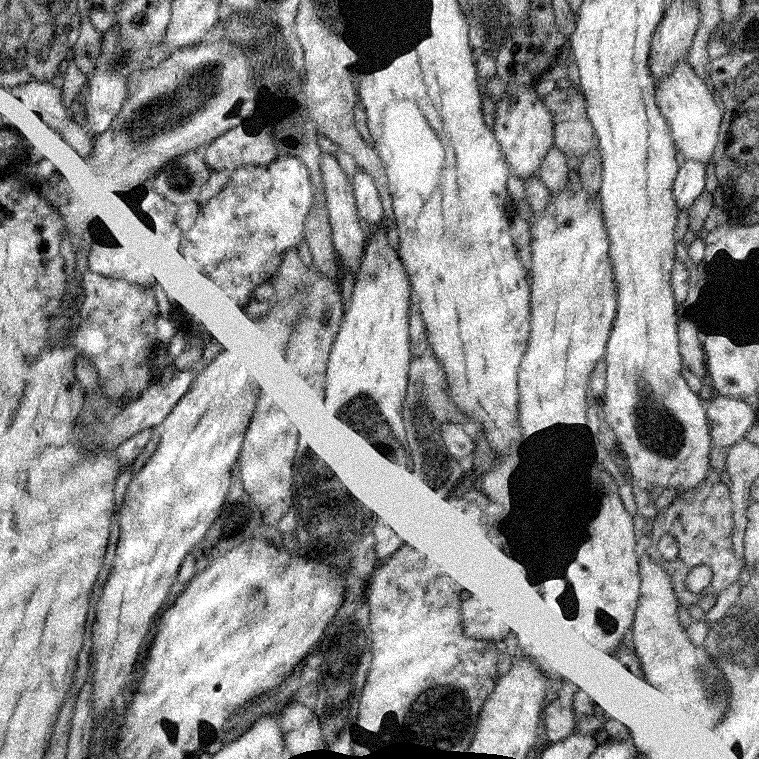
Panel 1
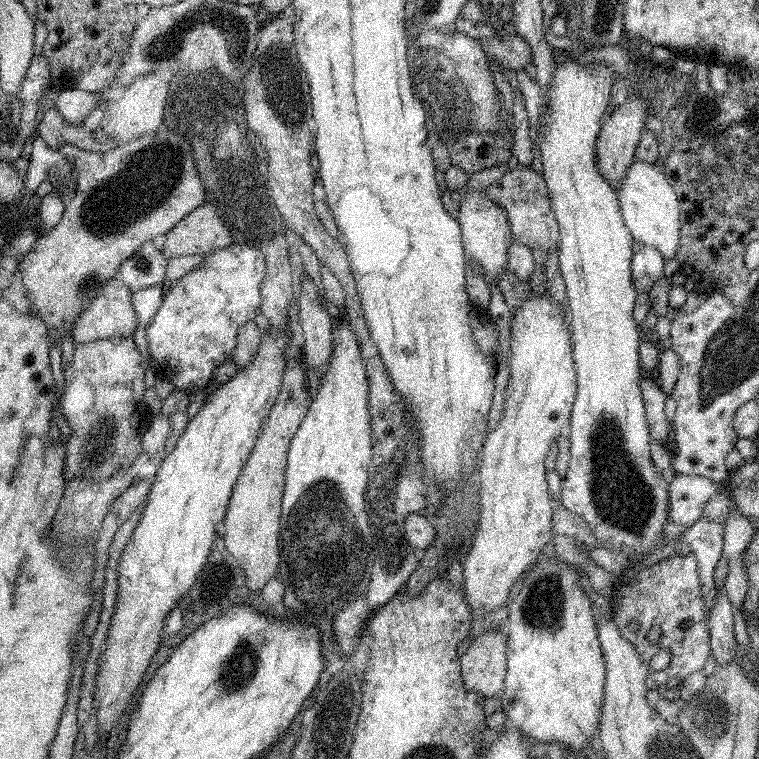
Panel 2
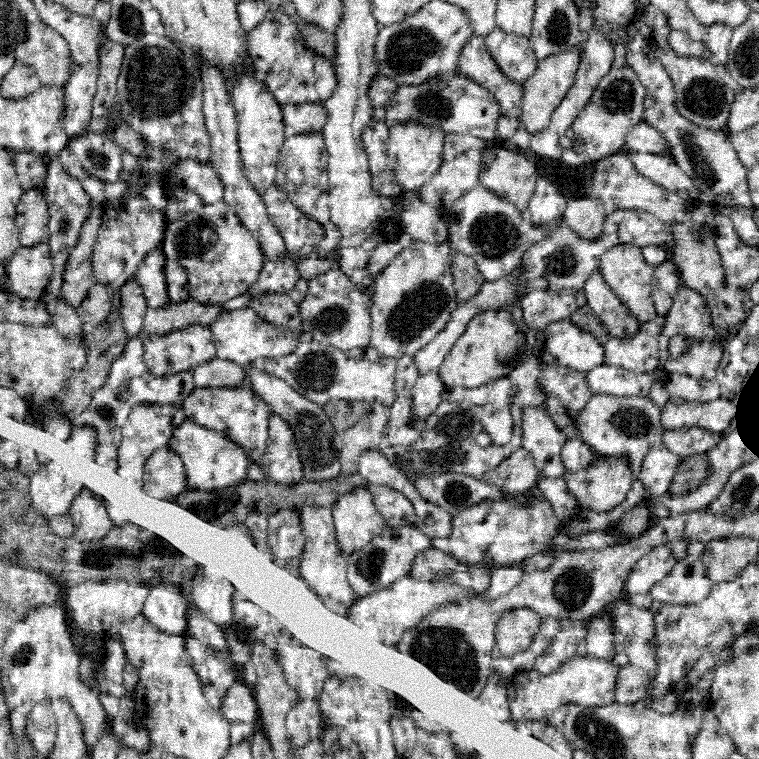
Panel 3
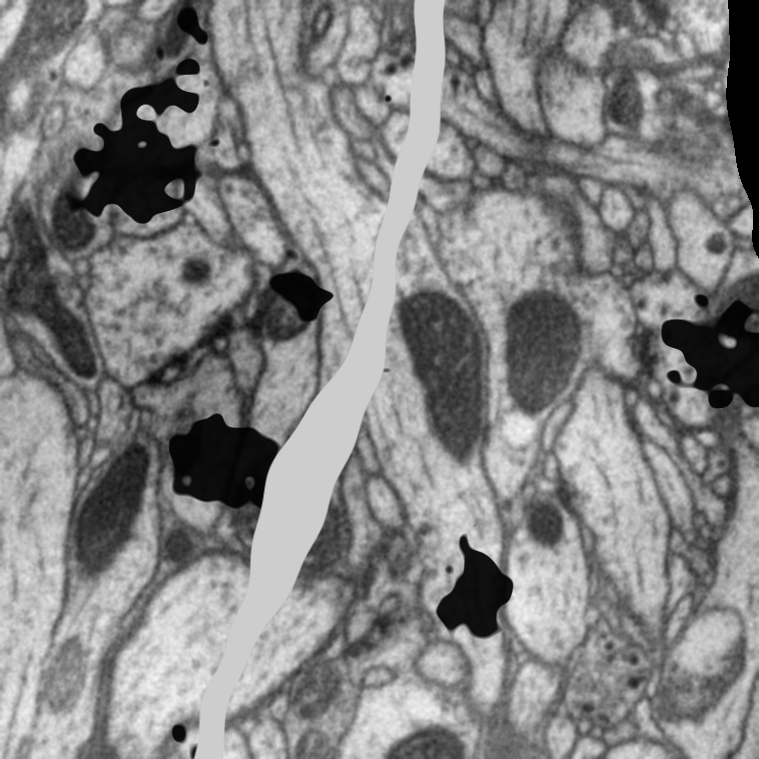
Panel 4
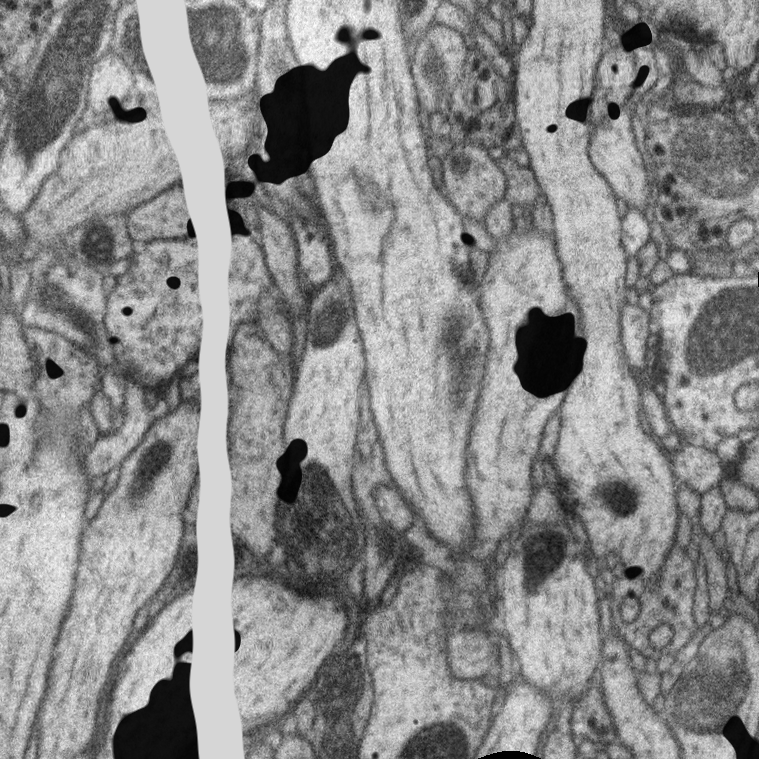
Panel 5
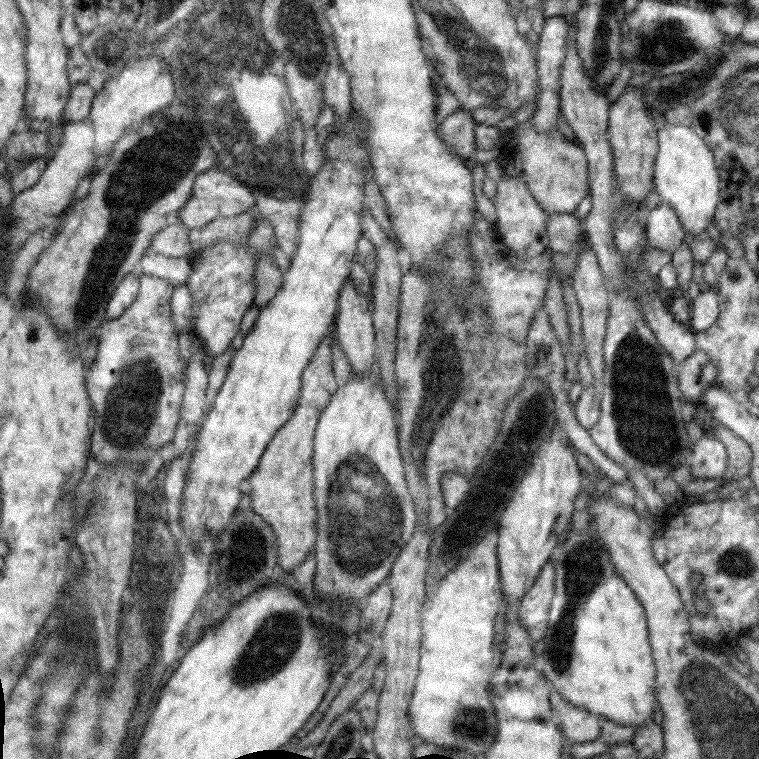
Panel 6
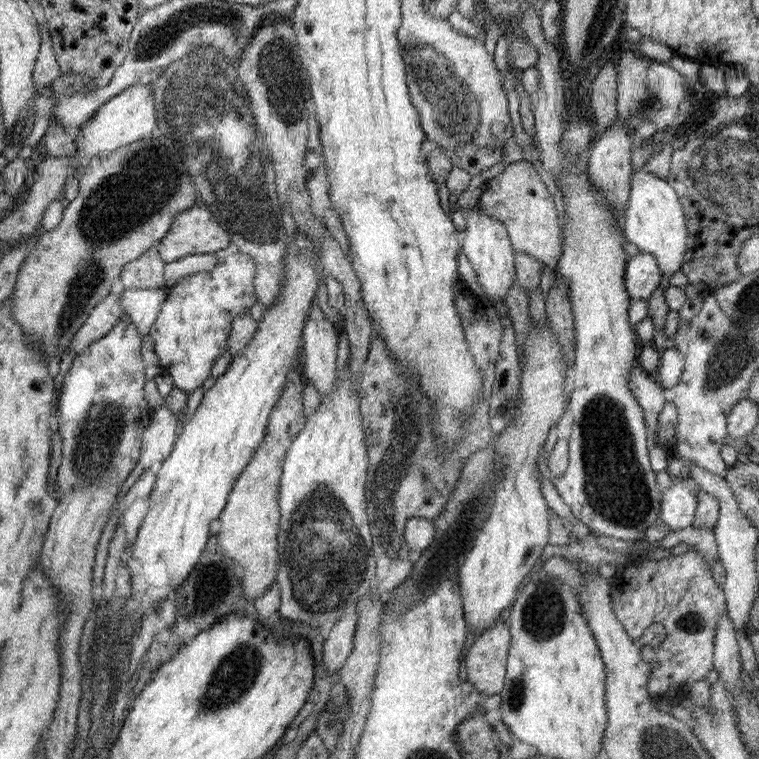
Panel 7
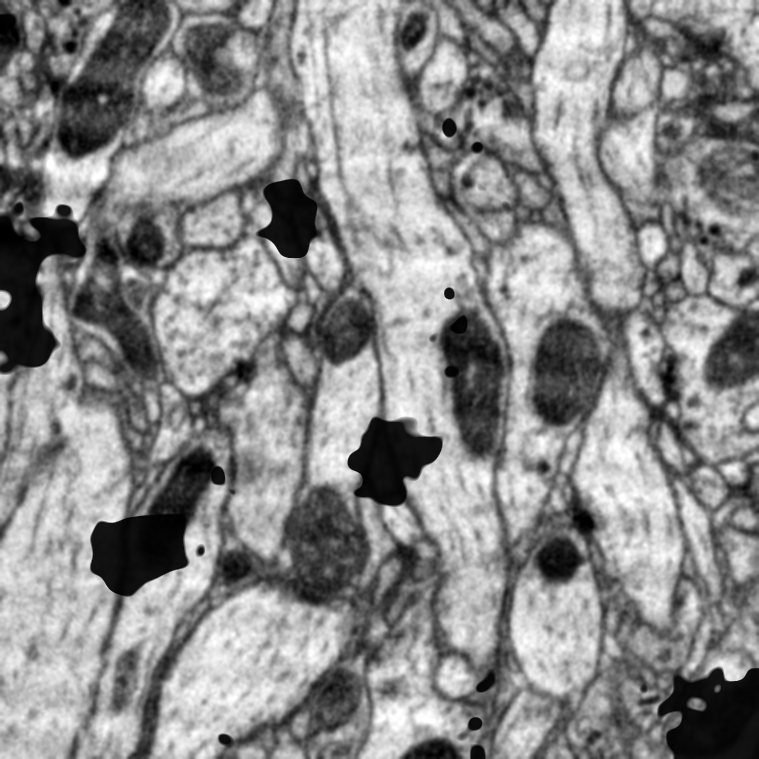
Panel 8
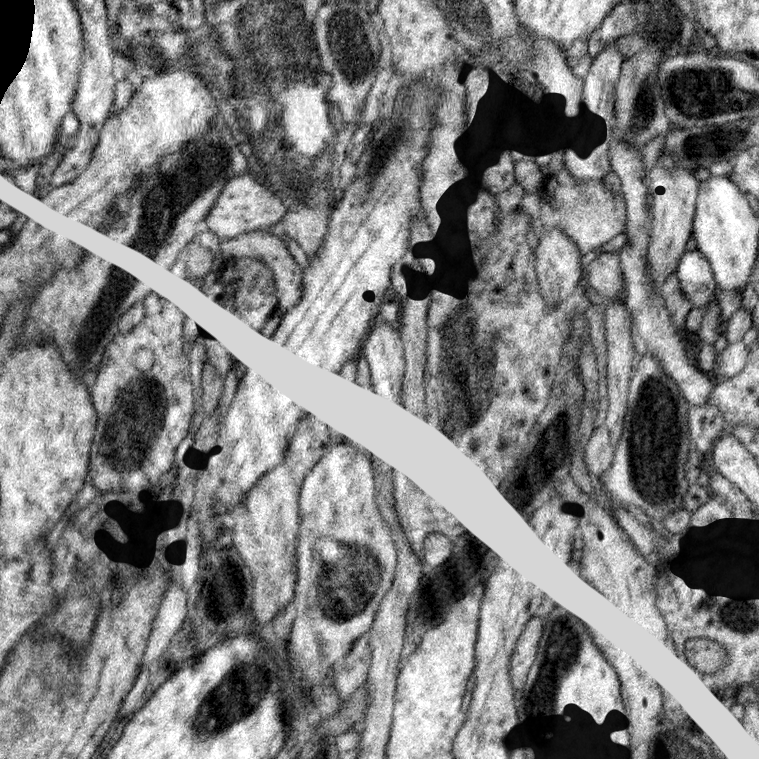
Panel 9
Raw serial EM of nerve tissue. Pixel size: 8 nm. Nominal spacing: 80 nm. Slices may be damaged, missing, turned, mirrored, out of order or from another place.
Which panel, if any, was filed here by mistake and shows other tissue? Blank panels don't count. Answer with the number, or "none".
3

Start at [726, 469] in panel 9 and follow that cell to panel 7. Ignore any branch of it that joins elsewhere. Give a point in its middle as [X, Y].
[737, 537]

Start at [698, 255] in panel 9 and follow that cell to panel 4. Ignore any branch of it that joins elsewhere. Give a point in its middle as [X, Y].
[616, 211]

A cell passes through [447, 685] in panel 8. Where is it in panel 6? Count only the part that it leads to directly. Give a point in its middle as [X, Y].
[534, 611]

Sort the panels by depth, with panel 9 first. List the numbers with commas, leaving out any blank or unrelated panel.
9, 6, 7, 2, 1, 5, 8, 4

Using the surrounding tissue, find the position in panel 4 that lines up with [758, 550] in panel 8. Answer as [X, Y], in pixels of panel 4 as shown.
[739, 515]

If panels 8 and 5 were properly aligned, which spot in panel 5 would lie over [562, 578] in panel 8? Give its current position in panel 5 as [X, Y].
[553, 560]

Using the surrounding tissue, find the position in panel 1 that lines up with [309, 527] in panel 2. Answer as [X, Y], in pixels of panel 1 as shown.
[320, 471]

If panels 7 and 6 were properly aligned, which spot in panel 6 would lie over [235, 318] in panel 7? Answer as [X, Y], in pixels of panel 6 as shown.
[265, 279]

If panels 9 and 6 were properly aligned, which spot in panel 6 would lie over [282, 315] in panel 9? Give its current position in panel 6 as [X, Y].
[257, 304]

